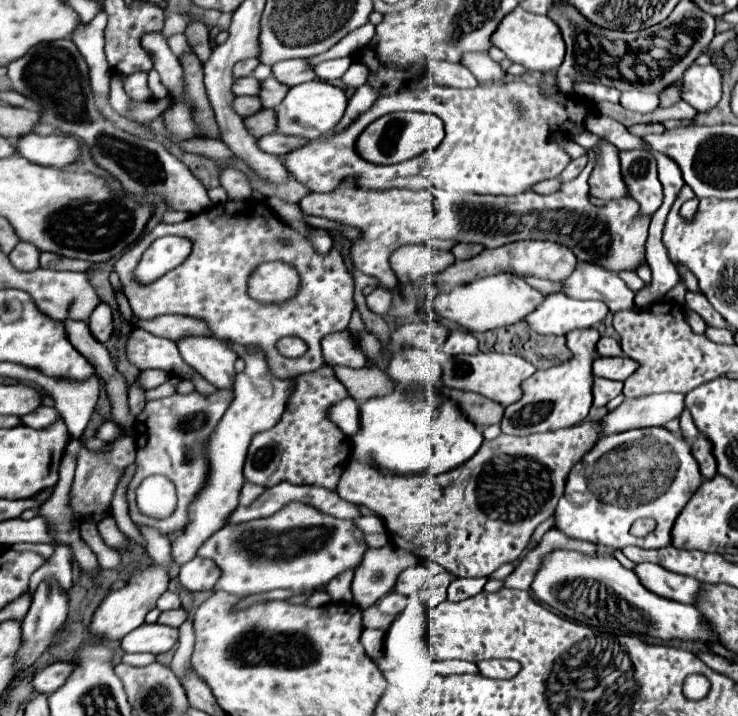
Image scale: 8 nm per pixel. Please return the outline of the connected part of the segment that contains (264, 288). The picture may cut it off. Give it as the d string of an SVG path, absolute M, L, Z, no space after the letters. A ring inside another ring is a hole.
M260 264L250 278L251 298L262 303L280 303L298 292L298 272L290 264Z

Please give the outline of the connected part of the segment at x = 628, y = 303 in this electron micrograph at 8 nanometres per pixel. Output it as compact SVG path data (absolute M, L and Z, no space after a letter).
M578 264L576 272L566 280L564 294L578 300L600 300L610 312L630 310L634 302L634 292L624 280L596 264Z

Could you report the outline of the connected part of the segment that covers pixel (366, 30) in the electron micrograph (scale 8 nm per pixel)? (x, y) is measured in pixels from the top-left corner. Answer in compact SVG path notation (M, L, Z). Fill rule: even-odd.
M367 23L346 35L338 44L327 51L327 60L350 56L365 47L375 34L375 26Z

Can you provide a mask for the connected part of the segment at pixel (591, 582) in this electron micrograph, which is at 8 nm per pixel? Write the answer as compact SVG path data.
M552 550L540 562L532 582L532 594L558 614L594 628L648 634L660 640L716 640L694 606L652 594L640 584L640 580L636 580L632 570L624 568L612 554L606 552L584 554L576 550Z

